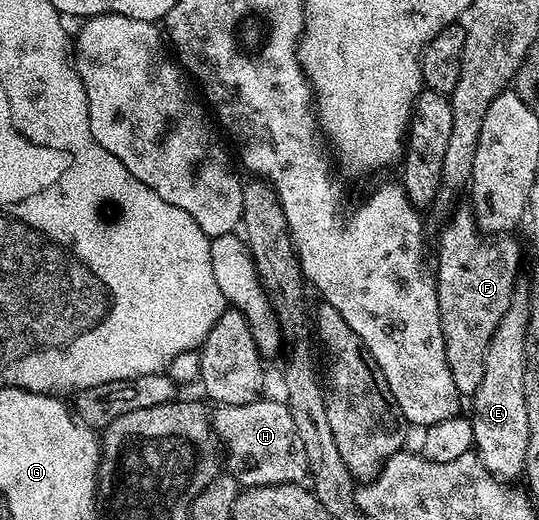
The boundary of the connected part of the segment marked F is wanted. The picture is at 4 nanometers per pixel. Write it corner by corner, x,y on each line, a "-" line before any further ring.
468,207
454,210
440,233
436,261
434,257
438,307
450,375
454,375
454,383
462,395
478,391
486,347
490,347
490,339
494,339
494,331
498,331
498,323
502,323
502,315
506,315
518,287
520,245
514,238
483,233

